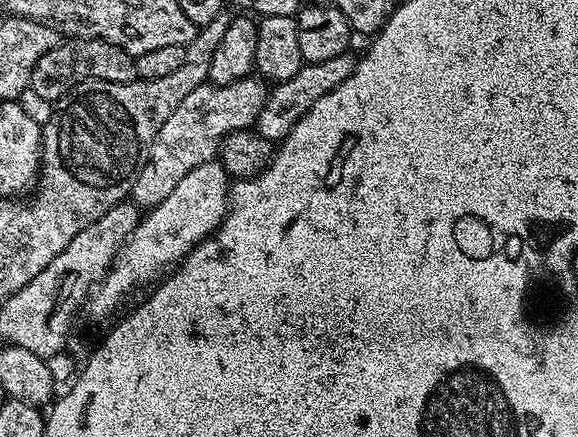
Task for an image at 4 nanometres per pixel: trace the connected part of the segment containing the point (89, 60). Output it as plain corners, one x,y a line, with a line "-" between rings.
67,38
59,42
56,49
44,53
40,61
36,61
36,69
32,69
29,90
32,95
34,91
38,99
58,101
73,87
78,87
81,83
87,83
93,79
109,83
133,83
138,78
134,60
135,56
129,55
127,51
116,45
105,43
103,39

